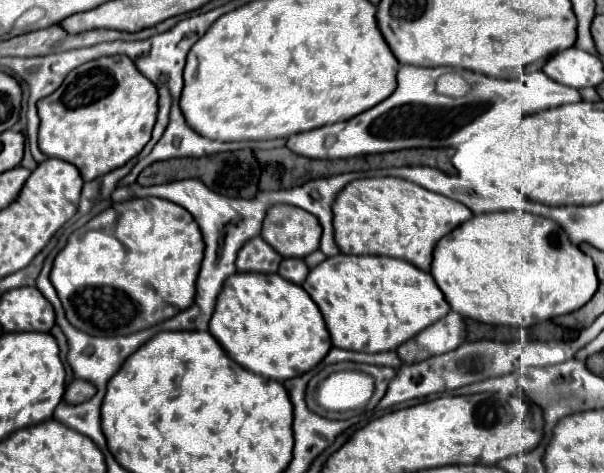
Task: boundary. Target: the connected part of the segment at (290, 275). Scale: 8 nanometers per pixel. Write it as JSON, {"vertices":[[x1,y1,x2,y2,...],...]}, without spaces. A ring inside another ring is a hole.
{"vertices":[[283,258,281,266,279,266,279,274,289,282,303,284,309,274,309,268,305,266,305,262,301,258]]}

